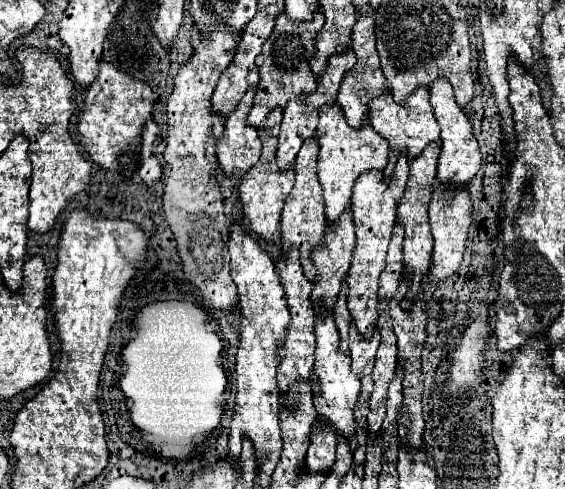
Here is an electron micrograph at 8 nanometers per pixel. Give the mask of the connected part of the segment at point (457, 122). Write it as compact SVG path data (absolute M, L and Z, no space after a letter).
M437 80L431 86L431 106L435 110L435 118L441 126L441 154L439 154L439 164L437 164L437 184L439 188L443 188L443 194L455 194L455 190L465 188L471 178L477 174L477 170L481 168L481 152L477 146L477 140L473 136L473 128L469 118L465 116L463 108L455 104L453 98L453 88L447 80Z

